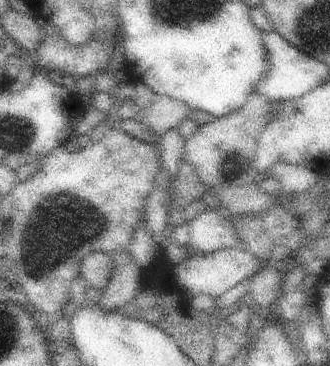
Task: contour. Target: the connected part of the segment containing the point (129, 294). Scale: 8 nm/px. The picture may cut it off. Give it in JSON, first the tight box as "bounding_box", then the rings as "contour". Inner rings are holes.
{"bounding_box":[100,249,142,309],"contour":[[[128,249],[120,251],[120,253],[112,253],[112,271],[106,283],[106,289],[102,293],[100,305],[104,309],[122,309],[122,305],[126,305],[128,301],[132,301],[140,287],[142,287],[142,269],[136,265],[132,253]]]}

